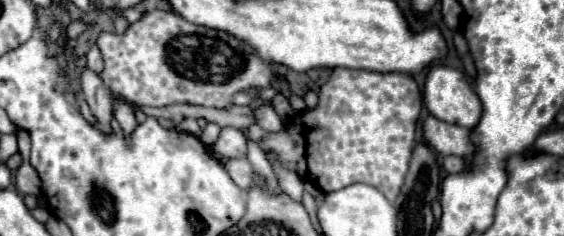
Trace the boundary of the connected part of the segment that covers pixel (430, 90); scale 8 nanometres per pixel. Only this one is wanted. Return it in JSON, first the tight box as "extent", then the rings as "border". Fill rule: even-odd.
{"extent":[424,66,482,128],"border":[[[436,66],[428,72],[426,86],[424,86],[424,102],[426,102],[426,106],[428,106],[428,110],[434,118],[448,122],[448,124],[474,128],[480,122],[480,116],[482,116],[480,98],[472,90],[466,76],[460,70],[454,70],[454,68],[448,68],[448,66]]]}

